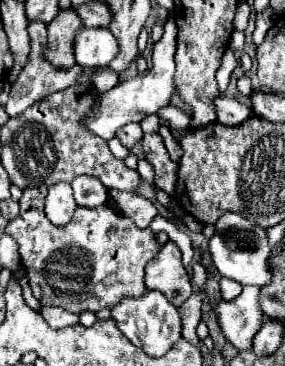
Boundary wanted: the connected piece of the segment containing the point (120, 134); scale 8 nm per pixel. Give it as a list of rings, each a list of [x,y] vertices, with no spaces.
[[[126,124],[116,132],[116,138],[122,142],[122,146],[126,146],[128,150],[142,140],[142,128],[140,124]]]

